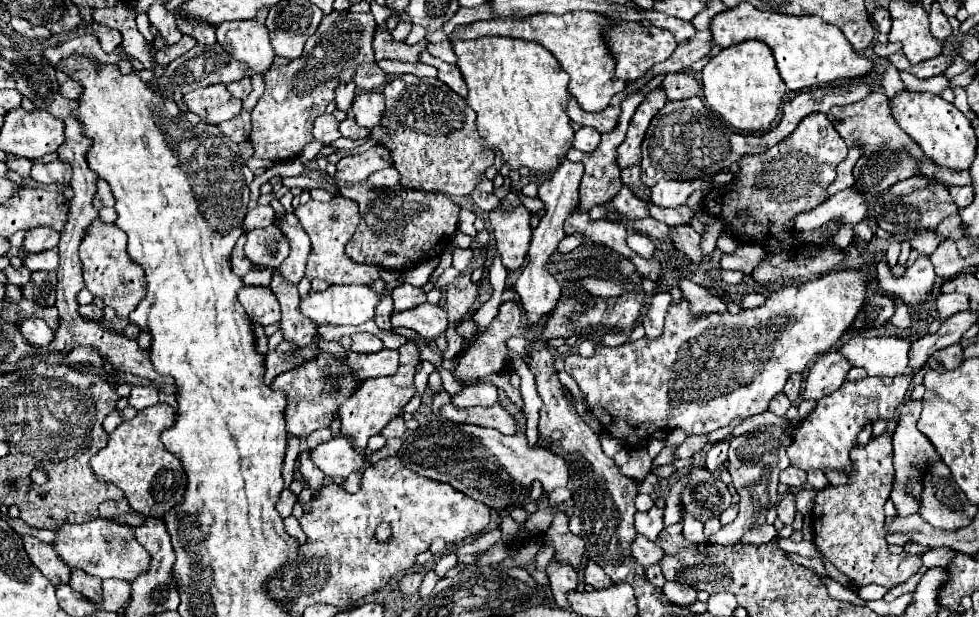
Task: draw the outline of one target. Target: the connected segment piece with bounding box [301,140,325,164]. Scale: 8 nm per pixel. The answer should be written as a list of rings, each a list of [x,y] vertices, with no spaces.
[[[313,140],[311,144],[307,144],[307,146],[305,146],[305,150],[303,150],[303,154],[301,154],[301,162],[303,162],[303,164],[307,164],[311,158],[315,158],[315,156],[319,154],[319,150],[321,150],[323,146],[325,146],[325,144],[323,144],[323,142],[319,142],[319,140]]]

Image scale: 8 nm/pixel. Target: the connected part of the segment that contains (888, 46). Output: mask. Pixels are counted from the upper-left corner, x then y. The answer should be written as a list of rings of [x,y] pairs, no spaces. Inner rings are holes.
[[[877,42],[875,46],[873,46],[873,50],[875,50],[875,54],[877,56],[881,56],[881,58],[887,58],[887,56],[891,56],[893,52],[897,52],[901,48],[901,44],[893,44],[893,42],[885,42],[885,44],[881,44],[881,42]]]

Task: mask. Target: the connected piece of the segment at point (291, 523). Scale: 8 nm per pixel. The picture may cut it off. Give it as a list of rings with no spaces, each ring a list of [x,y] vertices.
[[[289,516],[289,518],[285,518],[283,522],[285,522],[285,528],[287,528],[287,532],[289,532],[293,538],[297,538],[297,540],[303,544],[305,540],[301,540],[301,536],[305,536],[305,532],[301,532],[301,526],[299,526],[297,518],[295,518],[295,516]]]

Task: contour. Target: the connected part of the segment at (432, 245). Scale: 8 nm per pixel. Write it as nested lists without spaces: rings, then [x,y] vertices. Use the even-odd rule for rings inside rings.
[[[367,184],[339,186],[343,198],[351,198],[359,206],[359,226],[345,246],[346,255],[361,264],[381,266],[385,270],[409,270],[419,262],[441,256],[453,242],[459,222],[459,206],[435,192],[417,190],[377,190]]]

